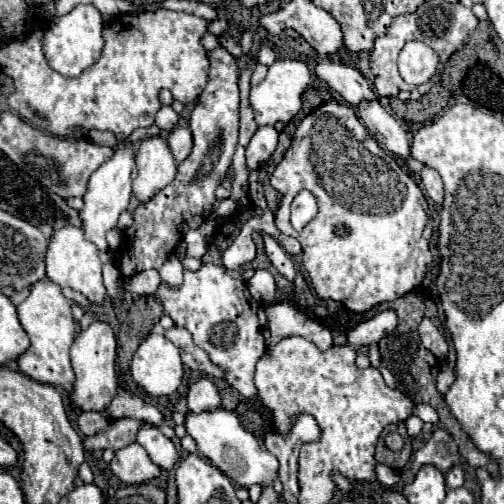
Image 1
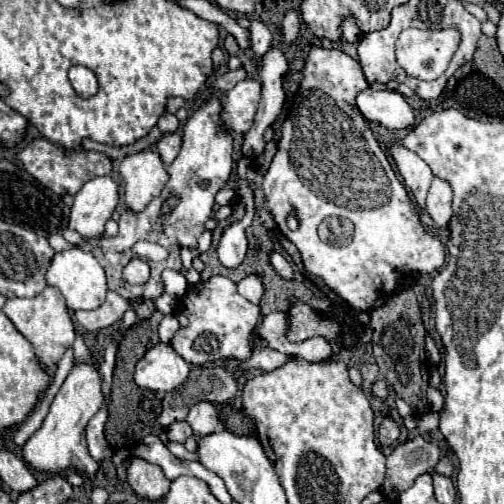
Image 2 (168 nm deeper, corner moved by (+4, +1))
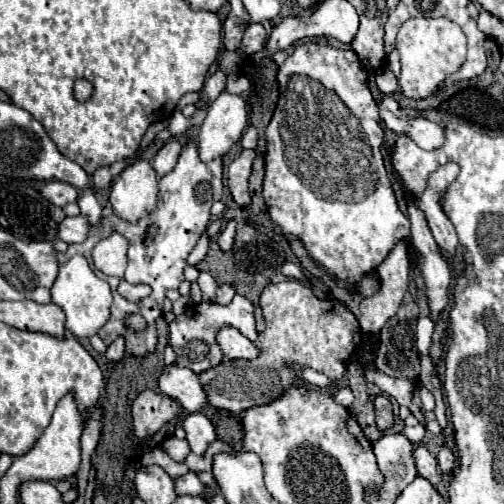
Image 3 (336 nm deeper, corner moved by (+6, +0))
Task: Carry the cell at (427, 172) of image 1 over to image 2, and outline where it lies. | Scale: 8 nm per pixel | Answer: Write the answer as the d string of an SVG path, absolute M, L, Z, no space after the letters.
M434 177L426 199L426 211L438 227L448 229L452 217L452 187L448 181Z

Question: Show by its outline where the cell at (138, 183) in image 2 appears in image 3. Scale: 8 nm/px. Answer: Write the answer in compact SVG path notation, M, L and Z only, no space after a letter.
M146 158L126 166L110 188L110 204L114 208L114 214L128 222L138 222L146 214L156 210L156 202L158 174Z

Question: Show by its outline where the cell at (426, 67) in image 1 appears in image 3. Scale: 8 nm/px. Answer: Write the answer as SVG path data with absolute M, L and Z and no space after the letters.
M410 18L398 30L396 50L402 62L400 88L406 98L428 98L436 86L454 74L466 60L466 36L460 26L448 18Z

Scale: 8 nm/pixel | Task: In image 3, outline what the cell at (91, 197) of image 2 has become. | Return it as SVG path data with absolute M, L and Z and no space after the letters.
M82 214L66 216L58 226L58 238L68 244L84 242L88 238L88 230L90 230L90 224Z

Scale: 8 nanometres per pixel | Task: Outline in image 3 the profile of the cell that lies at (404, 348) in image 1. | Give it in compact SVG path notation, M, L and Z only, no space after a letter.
M410 294L404 296L398 314L392 316L380 330L380 344L376 348L376 360L374 366L392 376L392 378L404 378L404 380L418 380L420 376L420 356L416 348L416 320L418 320L418 306Z

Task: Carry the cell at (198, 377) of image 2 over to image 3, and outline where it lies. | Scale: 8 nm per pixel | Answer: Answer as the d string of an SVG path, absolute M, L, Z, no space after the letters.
M298 280L266 286L260 296L260 306L266 318L266 330L256 338L262 354L254 360L228 360L198 374L206 392L208 404L214 408L244 412L254 404L266 404L278 398L292 384L302 384L294 370L284 362L314 368L332 380L340 380L346 372L350 354L360 344L360 326L354 314L336 300L318 300L308 286Z

